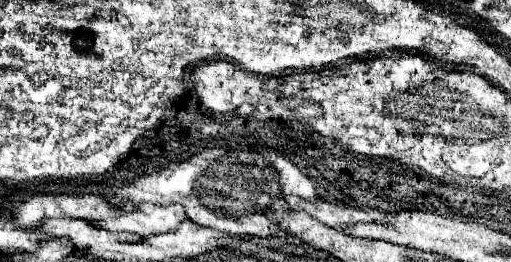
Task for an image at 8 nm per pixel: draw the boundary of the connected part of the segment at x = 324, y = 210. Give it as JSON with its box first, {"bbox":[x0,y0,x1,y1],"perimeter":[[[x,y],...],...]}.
{"bbox":[301,200,375,226],"perimeter":[[[301,200],[301,208],[311,214],[313,218],[317,218],[319,222],[327,224],[327,226],[353,226],[353,224],[369,224],[375,222],[367,212],[363,210],[353,210],[353,208],[339,208],[335,204],[317,200],[317,202],[309,202],[309,200]]]}

